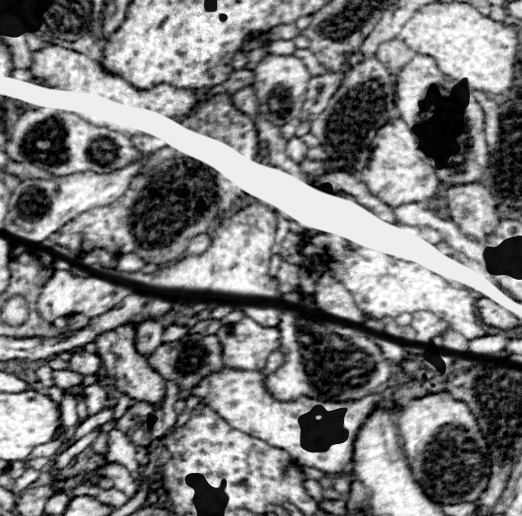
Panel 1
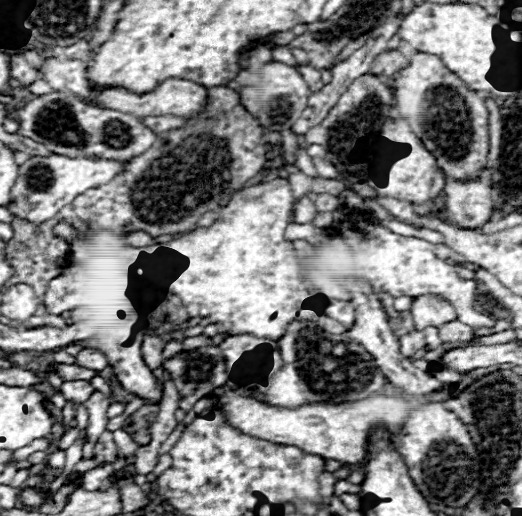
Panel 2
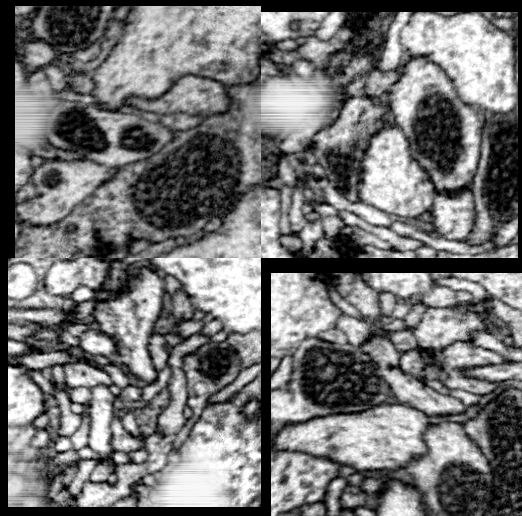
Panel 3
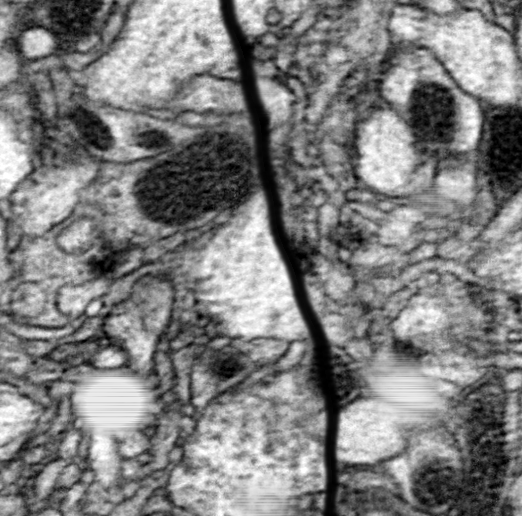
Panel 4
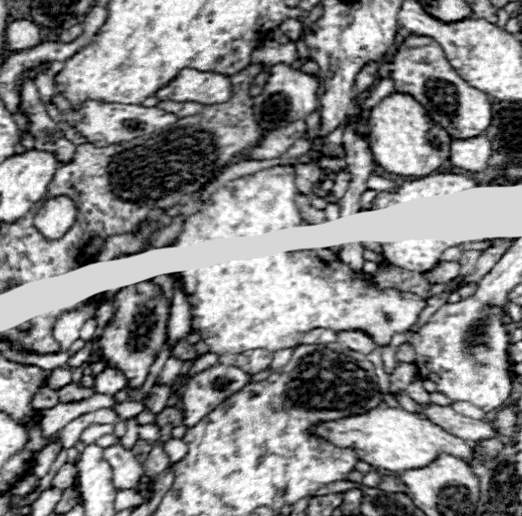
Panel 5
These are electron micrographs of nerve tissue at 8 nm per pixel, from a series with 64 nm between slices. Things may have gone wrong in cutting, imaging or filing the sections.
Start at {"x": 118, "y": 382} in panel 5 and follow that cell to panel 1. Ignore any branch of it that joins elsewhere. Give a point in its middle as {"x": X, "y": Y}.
{"x": 89, "y": 364}

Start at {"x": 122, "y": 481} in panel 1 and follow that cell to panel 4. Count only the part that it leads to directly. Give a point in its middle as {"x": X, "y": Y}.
{"x": 158, "y": 504}

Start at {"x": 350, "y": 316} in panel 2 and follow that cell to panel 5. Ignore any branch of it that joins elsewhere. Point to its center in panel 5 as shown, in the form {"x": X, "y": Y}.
{"x": 356, "y": 340}

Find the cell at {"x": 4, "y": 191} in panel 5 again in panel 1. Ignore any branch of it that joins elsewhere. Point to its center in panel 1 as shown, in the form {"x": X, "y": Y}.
{"x": 37, "y": 210}

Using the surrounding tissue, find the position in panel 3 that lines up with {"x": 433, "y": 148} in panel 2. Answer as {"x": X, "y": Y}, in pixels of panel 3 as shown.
{"x": 423, "y": 168}

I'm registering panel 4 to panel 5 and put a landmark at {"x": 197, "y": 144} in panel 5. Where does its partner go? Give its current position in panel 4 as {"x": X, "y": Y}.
{"x": 228, "y": 157}

